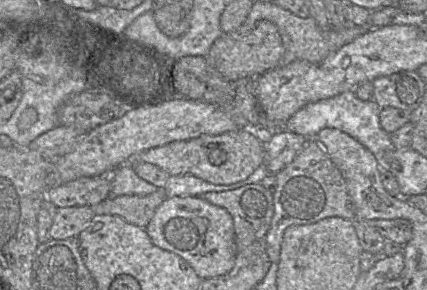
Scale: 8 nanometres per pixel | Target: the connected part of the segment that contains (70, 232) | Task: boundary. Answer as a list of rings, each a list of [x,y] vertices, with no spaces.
[[[89,206],[58,208],[49,229],[50,239],[64,240],[78,237],[94,215],[93,208]]]

